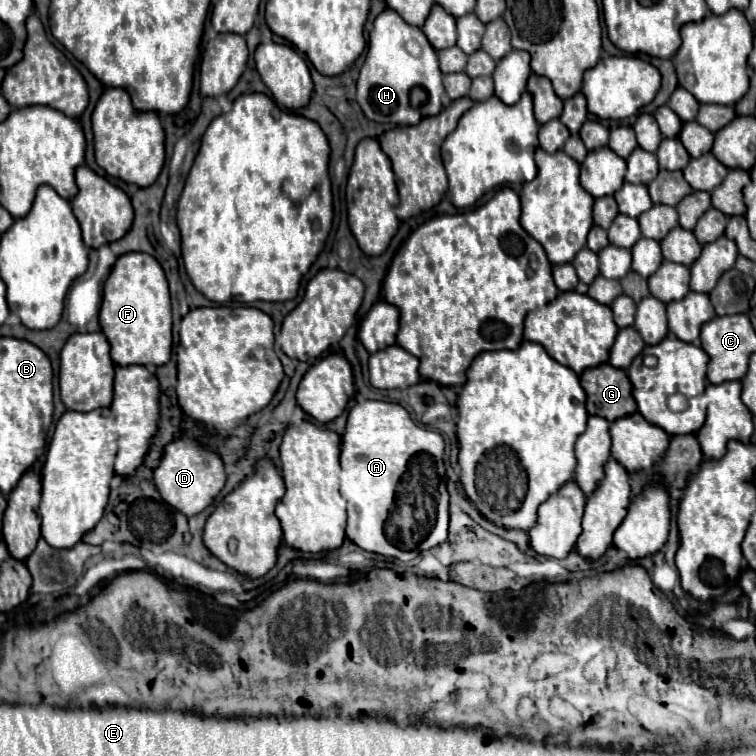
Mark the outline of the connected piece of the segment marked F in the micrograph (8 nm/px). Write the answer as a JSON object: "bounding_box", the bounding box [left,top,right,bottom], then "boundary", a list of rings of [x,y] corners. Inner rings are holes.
{"bounding_box":[100,252,172,366],"boundary":[[[128,252],[118,256],[102,294],[100,308],[102,332],[110,342],[114,364],[154,364],[162,366],[172,354],[172,306],[168,280],[158,260],[146,252]]]}

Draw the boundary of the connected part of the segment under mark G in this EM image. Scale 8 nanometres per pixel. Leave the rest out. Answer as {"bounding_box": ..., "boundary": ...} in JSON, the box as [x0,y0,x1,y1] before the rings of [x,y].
{"bounding_box":[580,364,636,422],"boundary":[[[600,364],[580,374],[580,384],[586,392],[588,414],[602,416],[608,422],[636,412],[632,398],[632,382],[628,374],[612,364]]]}

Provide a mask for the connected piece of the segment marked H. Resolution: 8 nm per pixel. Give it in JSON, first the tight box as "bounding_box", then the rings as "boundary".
{"bounding_box":[356,8,442,126],"boundary":[[[386,8],[374,20],[368,54],[356,84],[356,100],[362,112],[374,122],[398,126],[416,124],[420,118],[436,116],[440,112],[442,94],[442,72],[438,68],[436,50],[426,34],[418,26],[404,22],[392,8]]]}

